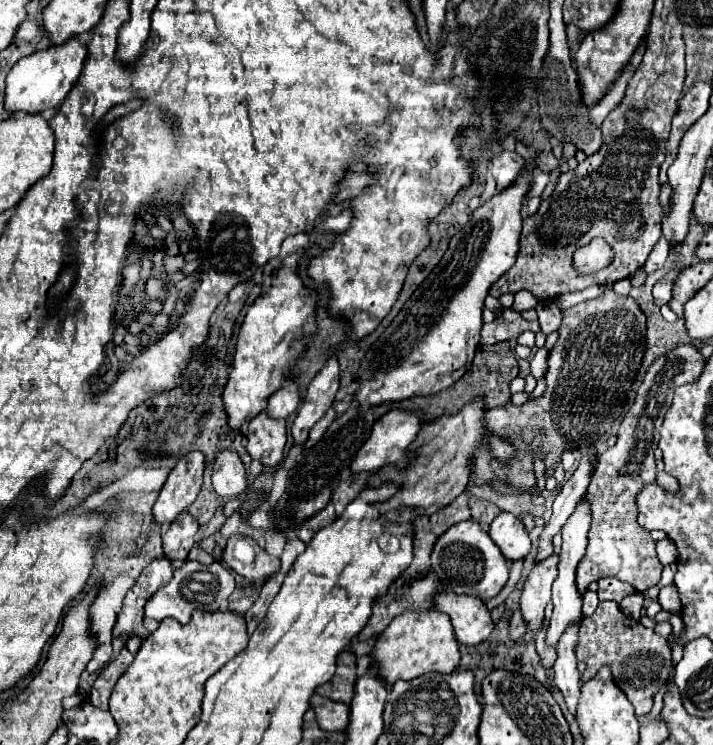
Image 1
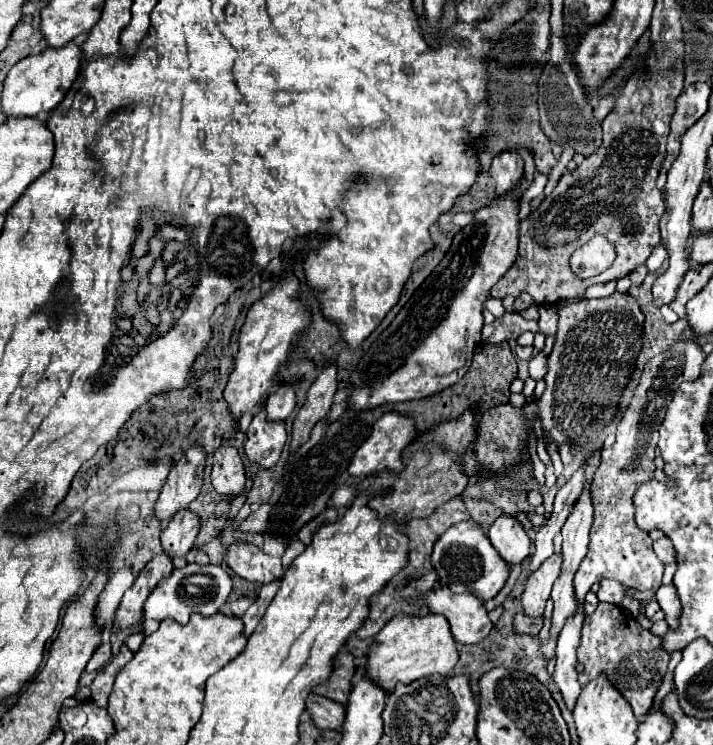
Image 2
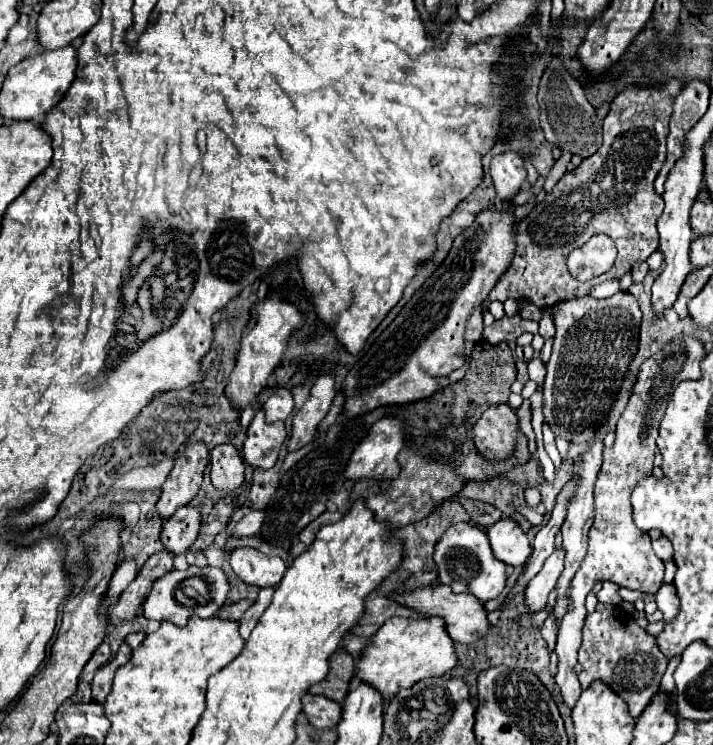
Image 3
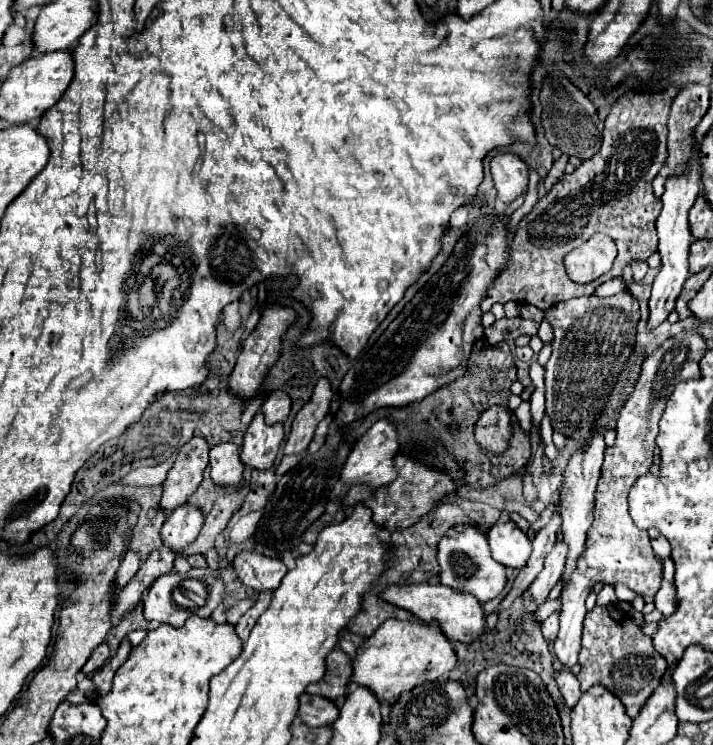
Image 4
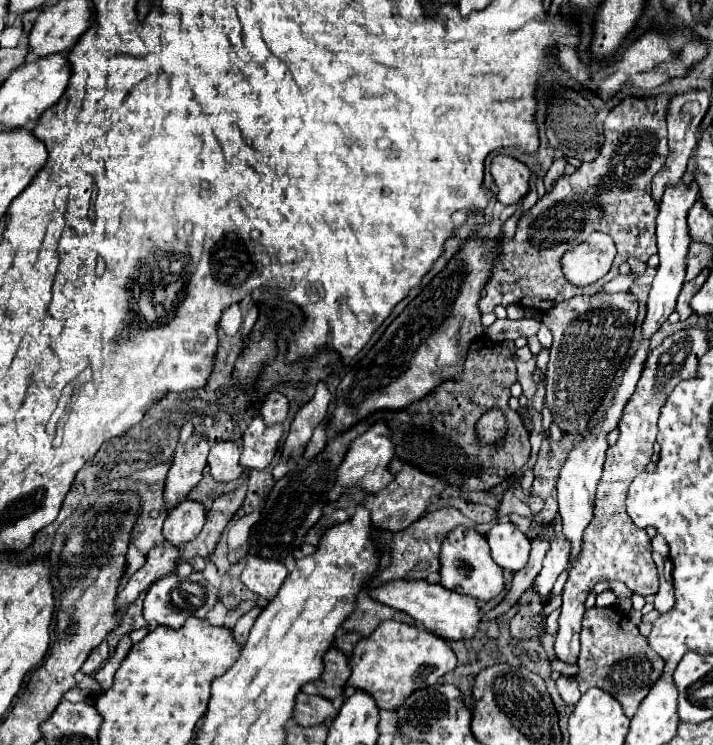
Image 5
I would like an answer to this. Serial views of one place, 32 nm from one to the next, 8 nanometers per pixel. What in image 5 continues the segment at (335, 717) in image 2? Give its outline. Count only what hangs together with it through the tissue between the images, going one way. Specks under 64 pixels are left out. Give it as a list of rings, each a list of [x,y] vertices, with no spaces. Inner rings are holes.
[[[300,692],[300,696],[296,696],[292,718],[300,726],[316,726],[316,724],[322,724],[326,718],[334,718],[334,716],[336,716],[336,708],[332,706],[332,702],[328,698],[308,696],[304,692]]]

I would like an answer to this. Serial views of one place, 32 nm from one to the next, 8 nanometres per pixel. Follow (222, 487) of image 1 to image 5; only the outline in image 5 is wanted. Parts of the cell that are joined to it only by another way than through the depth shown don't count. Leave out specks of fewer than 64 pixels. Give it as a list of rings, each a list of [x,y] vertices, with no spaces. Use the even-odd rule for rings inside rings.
[[[232,440],[216,442],[208,454],[210,472],[212,472],[214,480],[218,480],[218,482],[238,480],[238,476],[242,474],[238,458],[240,458],[240,446],[236,442],[232,442]]]

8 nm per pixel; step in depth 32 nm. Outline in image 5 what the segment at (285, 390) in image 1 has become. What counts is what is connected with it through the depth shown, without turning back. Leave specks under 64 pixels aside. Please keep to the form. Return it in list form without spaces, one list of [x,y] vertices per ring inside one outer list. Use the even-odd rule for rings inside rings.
[[[270,392],[260,404],[260,416],[268,426],[284,422],[286,414],[288,414],[288,400],[280,392]]]

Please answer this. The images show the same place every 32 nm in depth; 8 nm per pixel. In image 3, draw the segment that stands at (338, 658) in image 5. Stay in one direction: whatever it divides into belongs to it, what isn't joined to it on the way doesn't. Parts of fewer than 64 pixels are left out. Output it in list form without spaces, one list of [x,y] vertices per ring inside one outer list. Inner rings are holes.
[[[338,648],[330,656],[328,664],[330,664],[330,670],[328,670],[326,678],[322,682],[310,686],[308,692],[326,696],[326,698],[330,698],[334,702],[342,702],[346,698],[346,694],[348,694],[348,684],[350,684],[350,680],[354,676],[354,660],[346,650]]]

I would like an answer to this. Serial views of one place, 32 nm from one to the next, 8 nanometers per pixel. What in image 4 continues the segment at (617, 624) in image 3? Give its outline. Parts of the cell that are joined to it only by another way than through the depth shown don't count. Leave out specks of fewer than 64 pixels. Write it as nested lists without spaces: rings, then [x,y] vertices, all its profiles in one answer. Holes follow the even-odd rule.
[[[594,606],[594,610],[586,612],[584,630],[582,630],[582,650],[580,650],[580,680],[582,692],[592,688],[594,684],[604,686],[608,692],[618,696],[626,708],[630,718],[640,712],[644,700],[654,692],[656,684],[662,680],[666,672],[666,660],[652,648],[650,636],[644,636],[640,626],[632,622],[632,618],[612,606]]]

